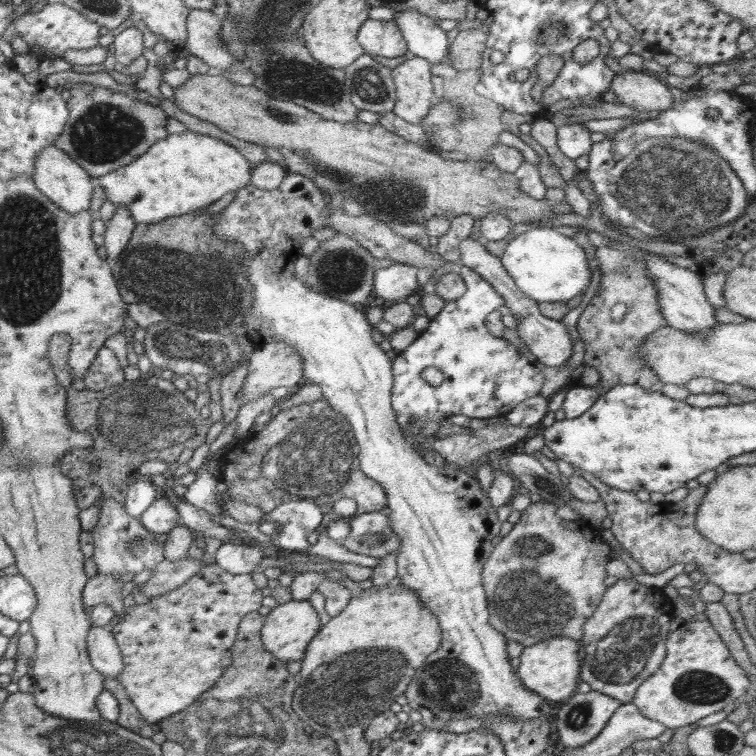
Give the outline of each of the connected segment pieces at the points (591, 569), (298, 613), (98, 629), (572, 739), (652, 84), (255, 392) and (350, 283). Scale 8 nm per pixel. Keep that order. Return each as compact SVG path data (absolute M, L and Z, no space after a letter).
M540 500L531 502L521 512L519 522L502 537L486 560L482 571L483 588L489 607L490 625L506 639L534 646L556 637L579 641L583 638L584 624L594 615L608 588L606 566L613 558L608 543L592 527L578 527L556 515L555 504Z
M292 600L272 608L272 612L265 616L265 622L261 629L261 642L265 650L272 654L272 657L285 664L302 661L308 643L318 634L320 628L317 612L311 604L308 601Z
M92 625L86 642L87 654L94 669L104 675L104 678L118 678L123 663L113 632L107 627Z
M594 690L572 694L554 718L560 742L571 749L589 744L606 727L620 705L615 698Z
M622 70L611 82L618 102L635 112L660 114L673 108L674 97L669 87L646 71Z
M272 342L256 345L254 350L248 355L248 372L246 382L242 385L240 393L237 395L240 406L256 401L264 393L270 393L274 388L285 386L287 388L296 386L302 382L302 362L298 352L288 346L286 342Z
M339 232L334 238L328 239L320 242L320 249L310 256L310 266L302 281L324 295L365 308L372 292L374 275L380 268L378 260L347 234Z

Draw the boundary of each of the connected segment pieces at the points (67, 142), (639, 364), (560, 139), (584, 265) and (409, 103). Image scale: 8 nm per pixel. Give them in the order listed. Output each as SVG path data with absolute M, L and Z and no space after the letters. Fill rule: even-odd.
M74 83L69 90L71 97L66 101L69 118L64 133L58 138L56 147L62 150L74 163L82 166L91 177L98 178L127 166L145 154L156 142L167 138L167 121L169 117L158 106L151 102L114 92L110 88L92 83Z
M606 246L597 248L596 259L601 270L598 290L577 323L578 334L584 340L584 365L596 368L600 374L600 381L594 388L601 396L618 384L634 384L644 391L660 391L664 384L656 372L644 364L644 358L638 358L640 345L644 345L646 337L668 325L660 312L656 286L648 276L648 268L625 253ZM618 304L624 306L626 312L621 320L614 320L612 308Z
M568 124L557 128L557 146L572 161L591 152L591 131L583 124Z
M542 225L514 237L499 260L525 296L538 303L568 302L584 294L592 280L586 252L577 242L572 237Z
M410 55L409 58L392 69L392 78L396 83L396 102L393 114L413 124L422 124L434 102L432 90L432 65L425 58Z

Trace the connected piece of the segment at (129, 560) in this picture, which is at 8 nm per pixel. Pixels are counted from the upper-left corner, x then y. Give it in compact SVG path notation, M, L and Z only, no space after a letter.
M102 496L97 501L101 504L99 519L91 530L94 544L93 559L97 572L114 576L121 576L127 572L138 574L142 570L152 570L165 559L164 543L156 542L158 533L148 531L142 526L139 518L128 514L124 506L114 498Z

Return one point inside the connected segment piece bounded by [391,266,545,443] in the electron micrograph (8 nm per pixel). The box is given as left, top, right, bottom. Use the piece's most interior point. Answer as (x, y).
(485, 376)

